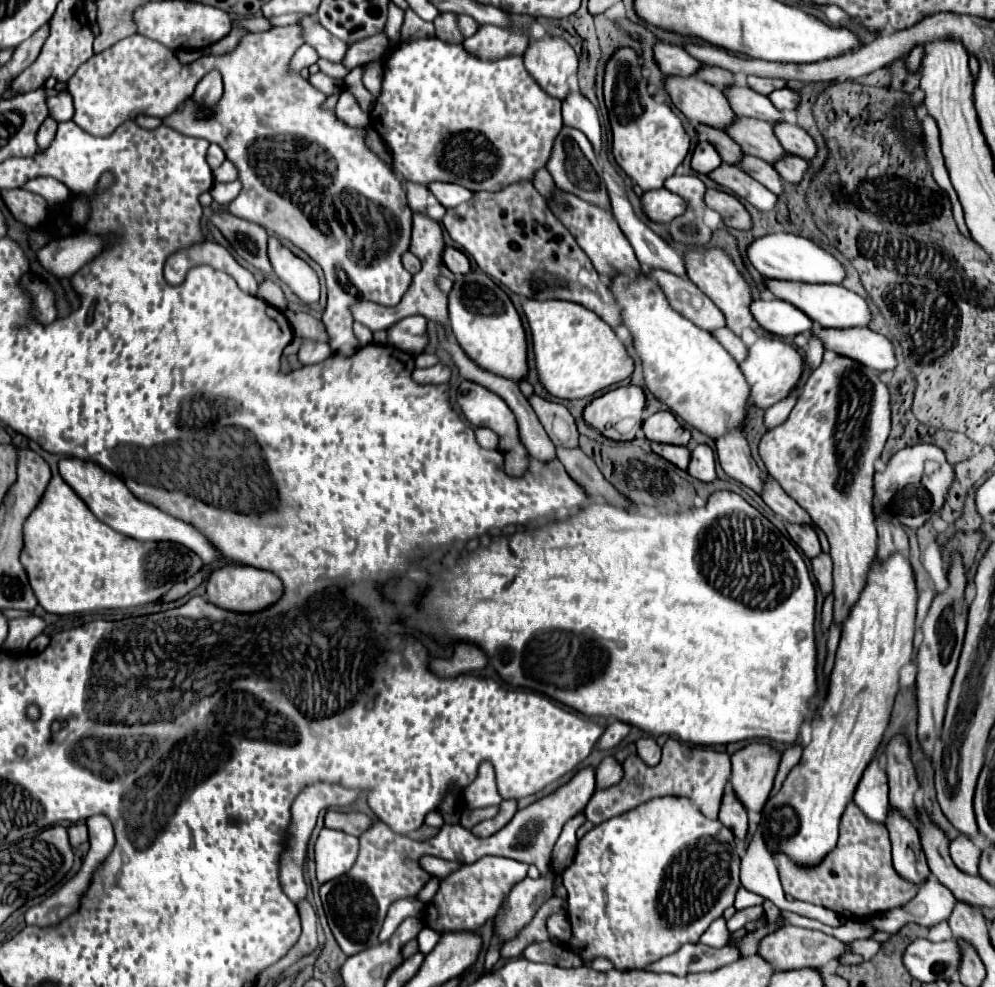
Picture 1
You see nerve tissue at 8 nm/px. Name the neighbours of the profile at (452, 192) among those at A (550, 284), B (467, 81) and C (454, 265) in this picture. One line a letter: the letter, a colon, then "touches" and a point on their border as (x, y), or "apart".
A: touches (461, 202)
B: touches (453, 183)
C: apart

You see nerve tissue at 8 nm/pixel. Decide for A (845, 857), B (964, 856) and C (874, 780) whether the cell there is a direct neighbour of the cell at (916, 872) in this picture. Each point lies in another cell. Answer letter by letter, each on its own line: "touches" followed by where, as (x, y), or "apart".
A: touches (892, 861)
B: apart
C: touches (887, 814)

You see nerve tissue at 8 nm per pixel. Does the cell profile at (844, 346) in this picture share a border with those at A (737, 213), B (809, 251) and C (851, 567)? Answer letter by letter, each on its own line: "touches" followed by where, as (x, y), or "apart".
A: apart
B: apart
C: touches (856, 362)

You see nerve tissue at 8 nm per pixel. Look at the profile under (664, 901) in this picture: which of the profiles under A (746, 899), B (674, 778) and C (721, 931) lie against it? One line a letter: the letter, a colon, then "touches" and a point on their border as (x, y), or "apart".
A: touches (735, 895)
B: touches (662, 796)
C: touches (708, 927)

